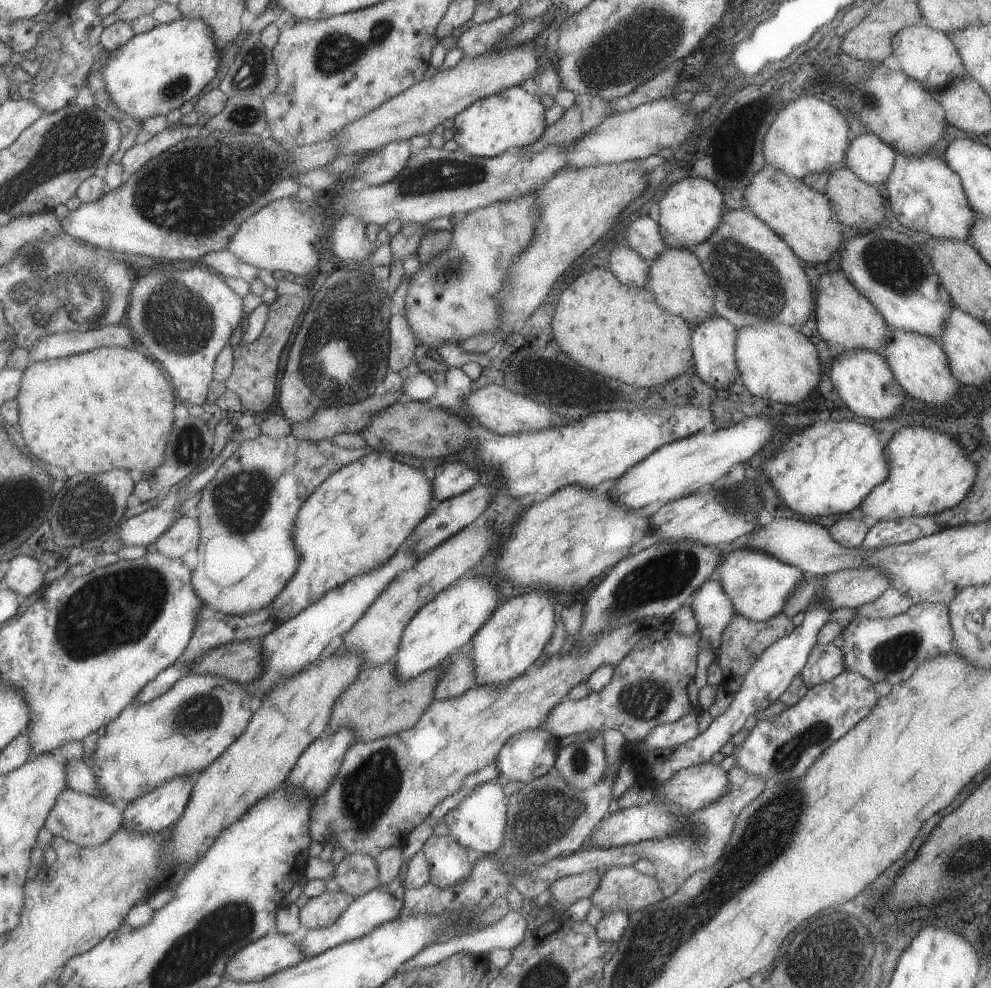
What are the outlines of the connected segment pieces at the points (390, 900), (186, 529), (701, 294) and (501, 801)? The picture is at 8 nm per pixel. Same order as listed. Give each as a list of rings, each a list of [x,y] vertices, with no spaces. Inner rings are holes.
[[[395,879],[387,886],[381,885],[371,890],[362,897],[356,897],[348,906],[348,910],[341,915],[341,918],[328,927],[319,927],[318,929],[310,929],[306,935],[299,939],[296,943],[302,948],[303,954],[307,958],[320,955],[322,952],[335,948],[343,943],[360,939],[369,933],[372,933],[377,927],[394,921],[401,916],[401,909],[404,905],[404,892],[406,884],[401,884],[399,879]]]
[[[179,516],[175,524],[156,542],[159,552],[178,559],[189,550],[198,550],[202,528],[198,518]]]
[[[669,247],[653,262],[649,262],[649,290],[656,303],[672,315],[679,315],[688,324],[702,323],[714,312],[712,286],[699,259],[686,248]]]
[[[498,780],[481,783],[444,816],[451,835],[479,855],[492,853],[503,846],[506,835],[508,797]]]

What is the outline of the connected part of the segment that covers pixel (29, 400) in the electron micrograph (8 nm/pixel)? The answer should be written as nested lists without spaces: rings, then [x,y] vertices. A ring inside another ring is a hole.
[[[101,347],[58,359],[33,360],[24,372],[18,396],[21,436],[27,448],[49,466],[77,466],[87,475],[107,474],[117,469],[139,470],[143,474],[160,467],[175,428],[175,406],[180,403],[177,388],[164,368],[142,350]]]

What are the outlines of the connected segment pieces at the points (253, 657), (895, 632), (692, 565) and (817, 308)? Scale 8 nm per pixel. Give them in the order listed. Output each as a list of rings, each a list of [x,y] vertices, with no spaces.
[[[235,641],[218,646],[195,659],[189,674],[212,674],[247,685],[262,675],[261,642]]]
[[[919,602],[891,618],[853,617],[843,625],[840,632],[840,649],[845,670],[861,675],[873,685],[877,682],[888,682],[893,688],[898,688],[913,674],[922,660],[954,652],[948,616],[946,606],[942,604]]]
[[[681,541],[677,543],[677,546],[675,543],[655,543],[636,554],[629,554],[619,559],[609,570],[605,571],[603,580],[587,594],[584,604],[584,621],[574,638],[573,648],[586,649],[601,633],[627,626],[641,619],[647,619],[649,622],[654,620],[659,625],[668,625],[671,614],[679,606],[689,602],[693,591],[705,581],[715,577],[716,564],[720,556],[719,547],[705,548],[697,543]]]
[[[829,271],[814,281],[814,320],[816,330],[833,350],[833,356],[849,349],[867,349],[881,354],[888,325],[876,308],[845,278],[843,272]]]

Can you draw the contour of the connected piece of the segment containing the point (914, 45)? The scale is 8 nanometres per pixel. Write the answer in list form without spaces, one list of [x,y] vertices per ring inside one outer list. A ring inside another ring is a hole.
[[[924,23],[896,32],[892,36],[892,54],[897,58],[901,71],[932,93],[945,89],[953,80],[967,76],[961,57],[949,37]]]

